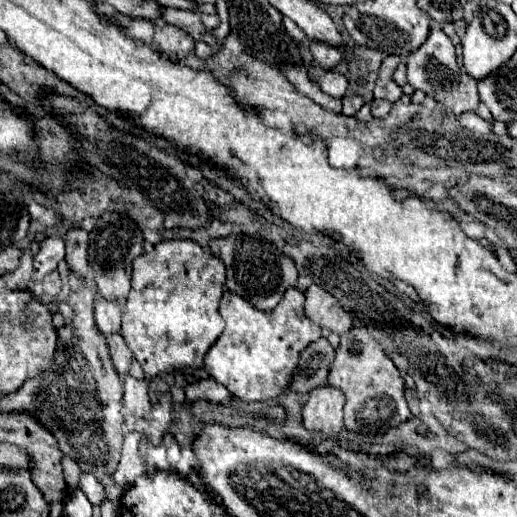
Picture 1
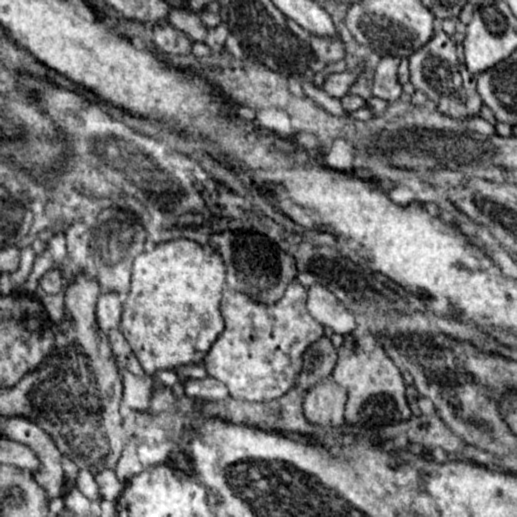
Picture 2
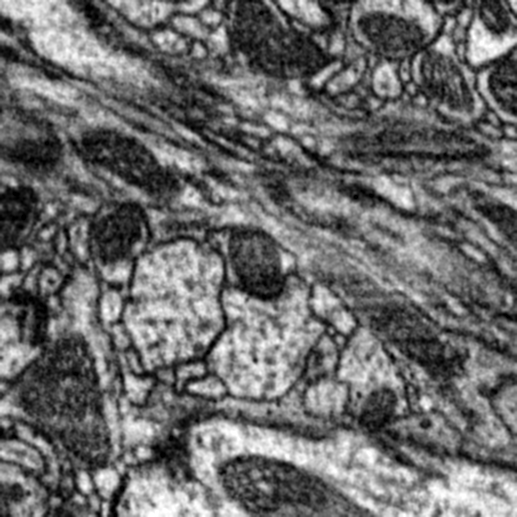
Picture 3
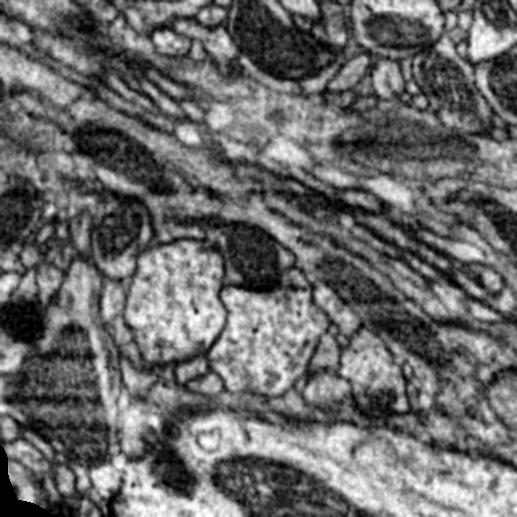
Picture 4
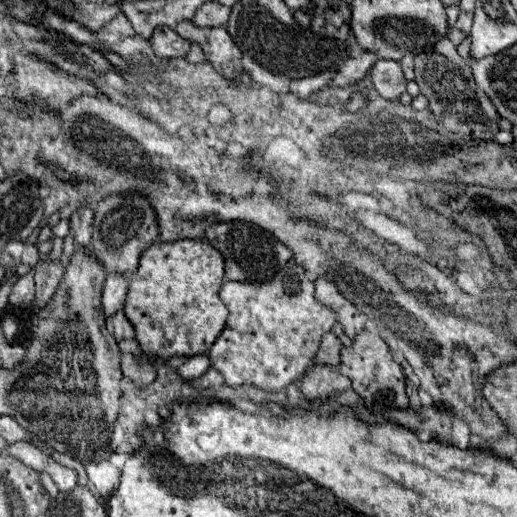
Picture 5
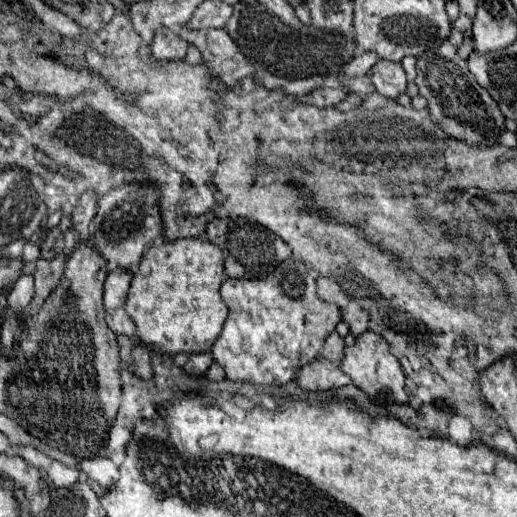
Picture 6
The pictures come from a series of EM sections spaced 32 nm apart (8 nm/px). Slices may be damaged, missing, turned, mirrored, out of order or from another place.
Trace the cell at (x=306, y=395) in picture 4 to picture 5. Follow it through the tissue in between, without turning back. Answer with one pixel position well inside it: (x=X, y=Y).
(x=319, y=381)

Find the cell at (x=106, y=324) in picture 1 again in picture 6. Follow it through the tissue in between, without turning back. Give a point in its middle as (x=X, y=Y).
(x=118, y=284)

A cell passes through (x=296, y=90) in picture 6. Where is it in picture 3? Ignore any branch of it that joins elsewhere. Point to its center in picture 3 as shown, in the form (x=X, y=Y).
(x=315, y=83)

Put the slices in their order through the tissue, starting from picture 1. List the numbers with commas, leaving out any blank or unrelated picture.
1, 2, 3, 4, 5, 6

